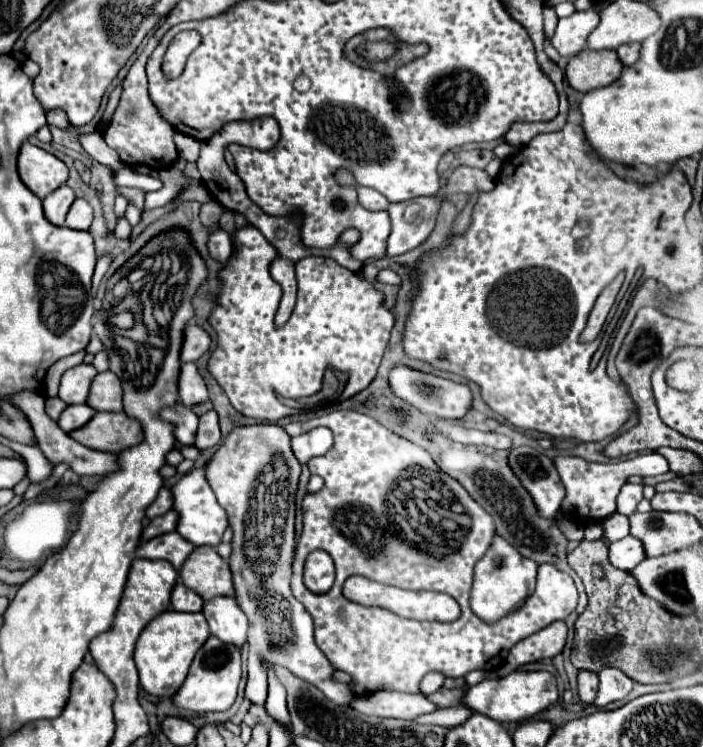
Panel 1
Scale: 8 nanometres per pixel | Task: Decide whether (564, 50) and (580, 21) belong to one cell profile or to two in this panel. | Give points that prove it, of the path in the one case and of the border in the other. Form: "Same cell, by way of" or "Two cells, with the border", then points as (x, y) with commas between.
Same cell, by way of (572, 35)

